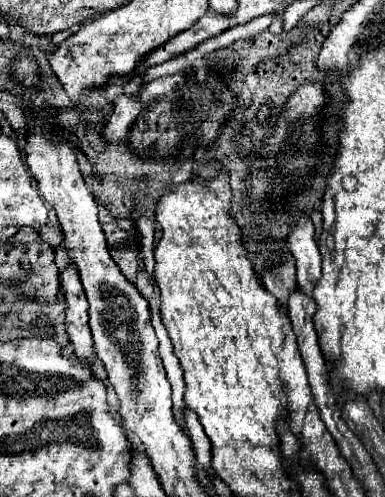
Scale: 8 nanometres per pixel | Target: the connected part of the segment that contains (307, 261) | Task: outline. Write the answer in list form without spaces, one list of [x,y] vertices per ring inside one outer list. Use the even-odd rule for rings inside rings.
[[[302,215],[298,217],[298,223],[288,233],[288,247],[296,259],[296,275],[298,275],[298,287],[310,295],[314,283],[320,277],[320,251],[314,237],[314,225],[310,217]]]

